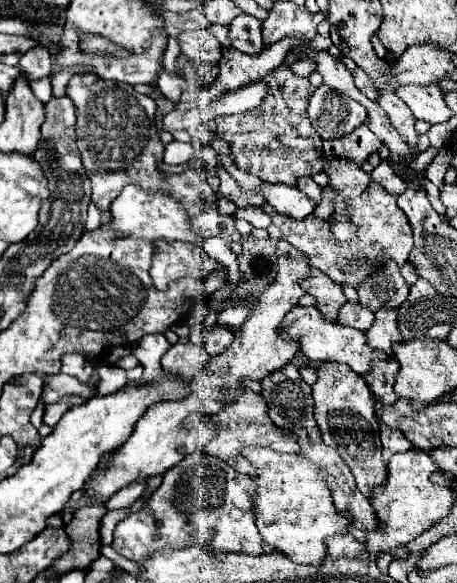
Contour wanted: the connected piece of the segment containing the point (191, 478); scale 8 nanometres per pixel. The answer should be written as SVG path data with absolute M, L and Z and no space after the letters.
M199 450L165 472L163 482L151 500L137 514L117 524L111 546L133 562L143 562L145 556L161 548L187 546L201 546L213 554L243 552L257 556L261 554L263 540L255 526L251 506L253 494L255 484L251 476L239 474L223 460Z

